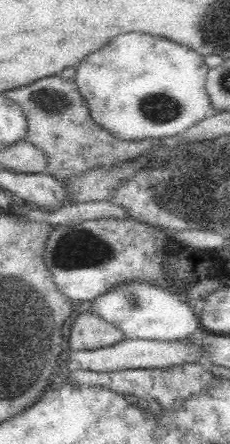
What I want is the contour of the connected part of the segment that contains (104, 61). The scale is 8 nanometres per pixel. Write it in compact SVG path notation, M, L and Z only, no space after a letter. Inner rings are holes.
M132 32L132 34L122 34L122 36L114 38L114 40L110 40L110 44L106 48L90 54L82 64L78 64L78 72L74 79L79 86L82 96L85 96L86 100L89 101L94 121L101 124L104 128L109 128L117 136L129 137L132 140L132 138L144 136L176 137L178 134L186 131L187 128L190 128L190 126L194 126L194 124L207 117L210 112L210 105L212 105L211 98L205 87L208 71L209 66L205 63L205 56L194 52L194 49L182 46L182 44L174 44L172 40L167 38L152 38L152 36L146 36L146 34Z

